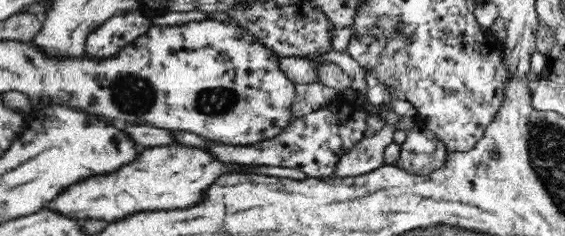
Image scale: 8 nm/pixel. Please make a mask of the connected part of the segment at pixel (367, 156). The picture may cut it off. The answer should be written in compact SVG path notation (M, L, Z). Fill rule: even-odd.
M390 113L386 125L374 135L366 135L350 153L344 154L338 160L338 167L334 169L335 177L360 176L380 167L386 163L384 153L386 147L393 143L396 133L396 123L400 123L400 116Z

